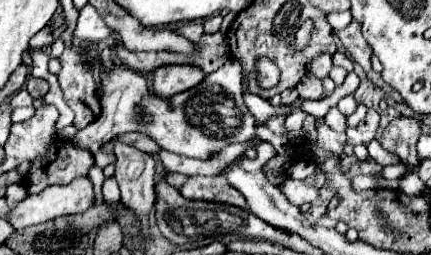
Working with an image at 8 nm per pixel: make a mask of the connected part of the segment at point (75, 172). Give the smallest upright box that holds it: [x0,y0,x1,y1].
[28,139,94,195]

